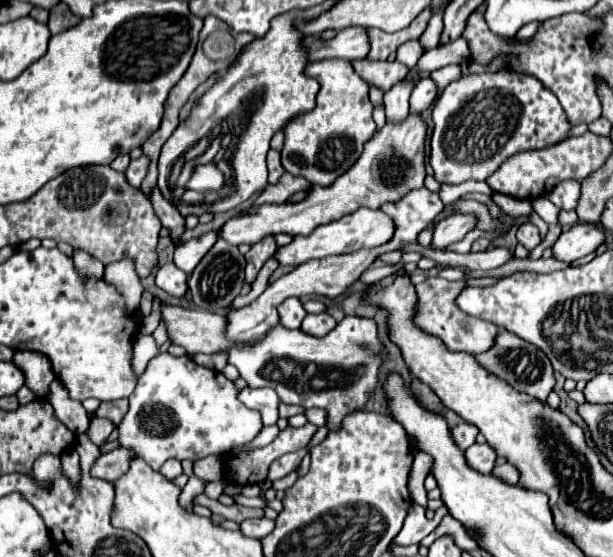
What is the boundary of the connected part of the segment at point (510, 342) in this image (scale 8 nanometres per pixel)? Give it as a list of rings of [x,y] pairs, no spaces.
[[[502,332],[498,334],[496,338],[496,344],[484,352],[484,354],[478,354],[476,360],[486,368],[490,370],[492,374],[496,374],[498,378],[506,378],[518,392],[526,392],[538,400],[546,400],[548,394],[552,392],[556,380],[554,380],[554,370],[552,370],[552,364],[550,360],[546,358],[546,354],[542,354],[542,350],[538,350],[538,346],[518,338],[516,334],[510,334],[510,332]]]

